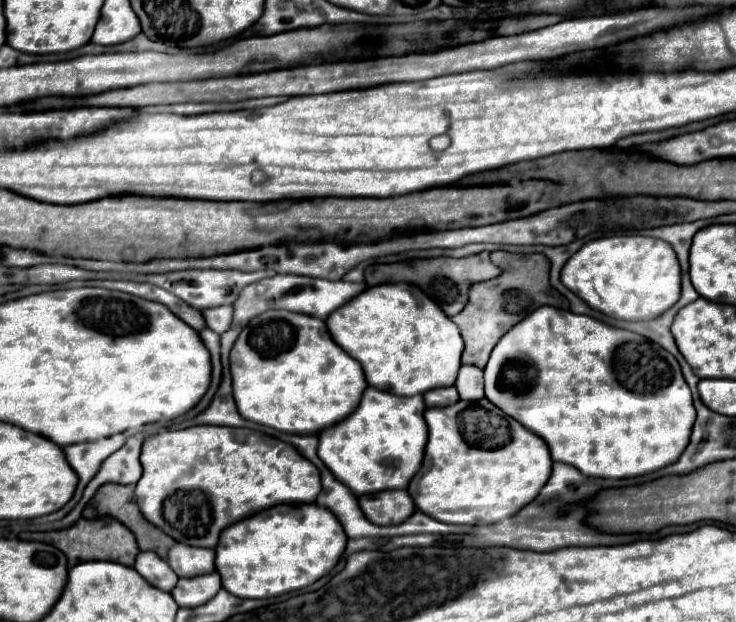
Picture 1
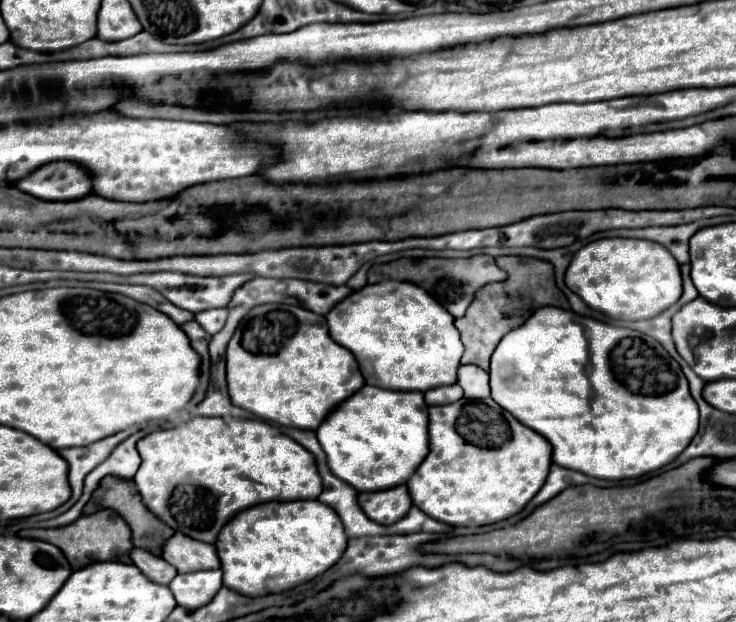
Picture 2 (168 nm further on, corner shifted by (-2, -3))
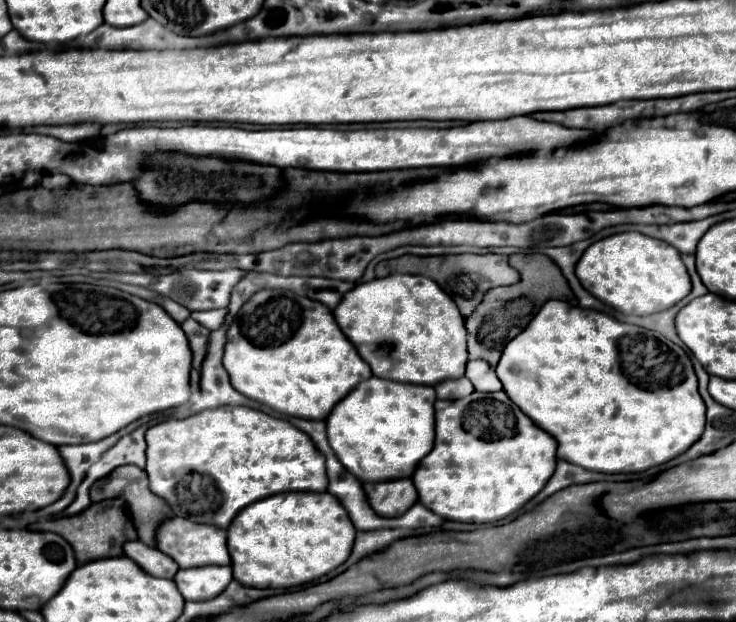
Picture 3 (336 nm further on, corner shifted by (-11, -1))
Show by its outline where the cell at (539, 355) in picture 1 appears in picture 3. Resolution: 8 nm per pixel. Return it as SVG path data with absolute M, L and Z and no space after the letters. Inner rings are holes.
M547 301L541 307L541 311L533 317L531 325L523 333L519 333L519 337L515 337L515 341L511 341L511 345L507 345L507 349L503 349L503 357L499 359L499 365L497 365L497 377L501 379L503 391L509 395L509 399L515 405L519 405L519 409L523 409L523 413L527 413L527 417L533 419L535 425L539 425L543 431L551 433L557 439L557 443L559 443L557 457L563 461L581 465L589 471L601 471L601 473L647 471L651 467L667 463L667 461L675 459L677 455L685 453L701 437L701 433L705 429L705 405L697 391L697 377L693 373L693 365L691 365L687 353L679 345L667 341L661 333L645 331L635 325L621 323L601 311L571 307L565 301Z

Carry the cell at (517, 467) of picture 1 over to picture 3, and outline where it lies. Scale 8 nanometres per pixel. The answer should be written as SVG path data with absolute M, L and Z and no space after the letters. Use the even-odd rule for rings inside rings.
M475 395L459 401L435 401L435 447L419 463L413 483L419 501L443 519L495 523L519 511L547 485L555 473L557 441L523 413L517 417L519 433L515 433L513 415L509 415L509 433L505 437L511 437L511 441L479 441L471 437L471 429L467 433L461 425L463 411L473 399Z

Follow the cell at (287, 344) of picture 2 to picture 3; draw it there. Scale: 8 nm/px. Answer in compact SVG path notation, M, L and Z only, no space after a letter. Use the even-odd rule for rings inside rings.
M263 289L251 297L227 333L227 345L223 365L231 377L231 385L245 397L259 401L279 413L323 421L331 409L359 383L369 379L373 373L369 365L359 357L357 349L343 337L339 325L333 319L331 309L311 301L307 297L293 295L281 289Z

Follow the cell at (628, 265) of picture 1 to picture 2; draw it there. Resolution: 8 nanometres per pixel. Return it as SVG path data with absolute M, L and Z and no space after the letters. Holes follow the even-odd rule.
M596 239L584 245L566 269L566 287L574 291L590 309L610 319L640 321L660 315L682 295L680 267L660 243L636 243L642 239Z

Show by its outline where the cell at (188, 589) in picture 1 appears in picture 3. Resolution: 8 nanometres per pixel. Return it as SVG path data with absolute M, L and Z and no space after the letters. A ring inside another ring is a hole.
M219 565L179 569L175 575L177 589L185 601L205 601L217 597L231 583L231 579L231 567Z

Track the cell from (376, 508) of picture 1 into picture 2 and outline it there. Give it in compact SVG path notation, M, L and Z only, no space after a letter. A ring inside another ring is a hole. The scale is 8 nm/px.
M406 485L392 487L390 491L360 493L358 503L360 503L362 511L368 515L368 519L372 519L372 521L376 521L380 525L396 523L412 507L412 499L408 495Z

